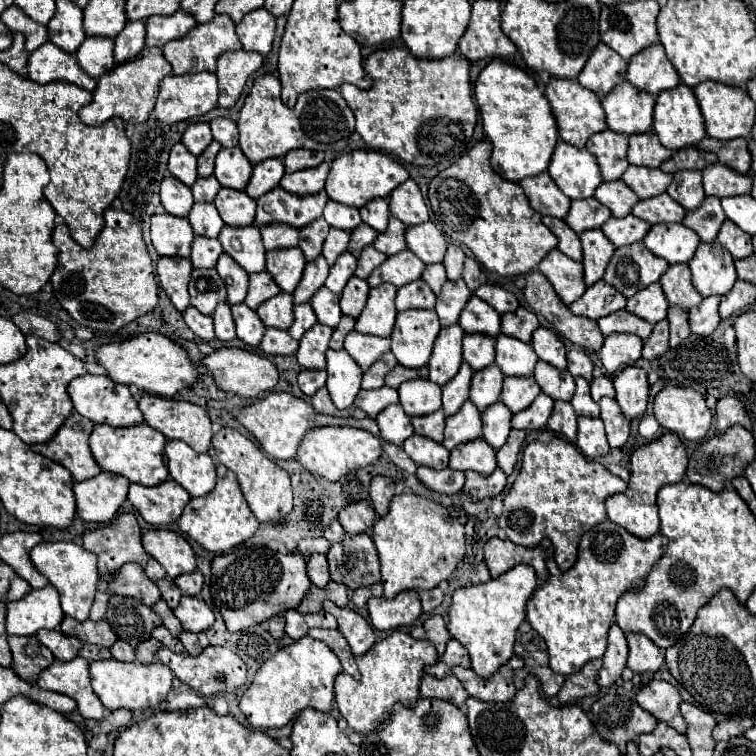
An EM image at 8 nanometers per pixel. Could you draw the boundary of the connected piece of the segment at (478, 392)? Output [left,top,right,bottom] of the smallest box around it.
[469,363,503,411]

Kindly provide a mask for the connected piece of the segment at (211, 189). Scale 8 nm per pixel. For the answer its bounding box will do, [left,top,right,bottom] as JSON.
[191,175,221,203]

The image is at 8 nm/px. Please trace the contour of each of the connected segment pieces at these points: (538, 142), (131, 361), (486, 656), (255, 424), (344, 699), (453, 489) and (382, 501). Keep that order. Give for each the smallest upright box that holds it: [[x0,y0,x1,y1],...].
[[475,59,559,183],[97,333,199,397],[449,563,537,675],[237,393,379,459],[335,631,439,733],[417,467,465,495],[369,475,395,515]]

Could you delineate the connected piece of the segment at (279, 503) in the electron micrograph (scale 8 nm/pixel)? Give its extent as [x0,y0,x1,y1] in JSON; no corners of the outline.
[213,429,293,521]

